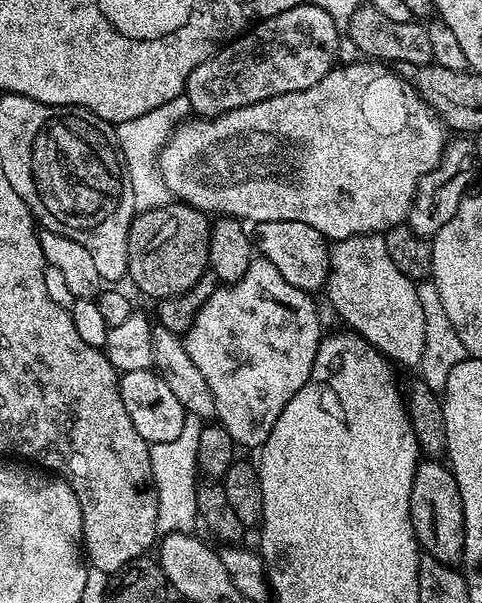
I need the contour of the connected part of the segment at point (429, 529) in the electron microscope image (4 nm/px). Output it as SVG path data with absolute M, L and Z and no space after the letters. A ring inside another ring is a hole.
M425 459L418 464L411 483L409 518L418 546L428 556L451 566L456 566L462 560L465 551L463 499L459 495L459 483L455 483L455 475L448 464L437 459Z

